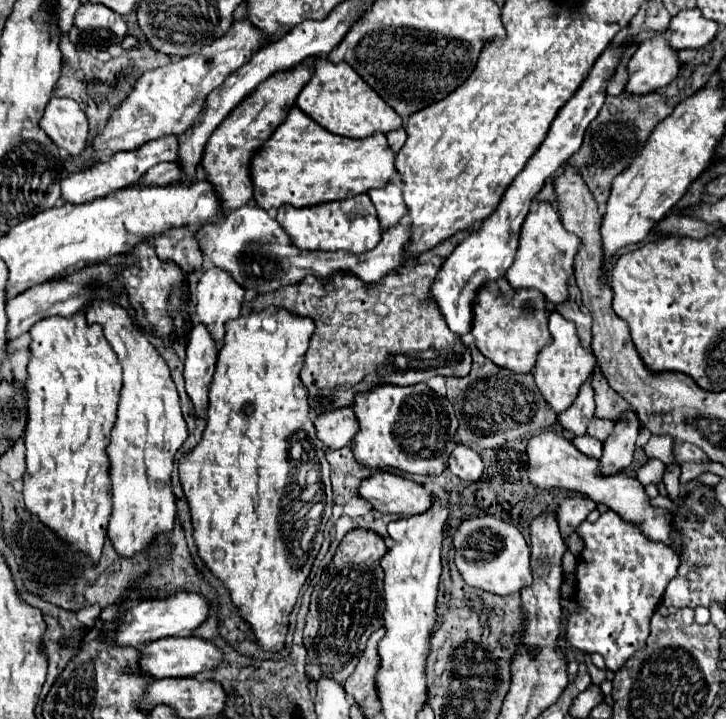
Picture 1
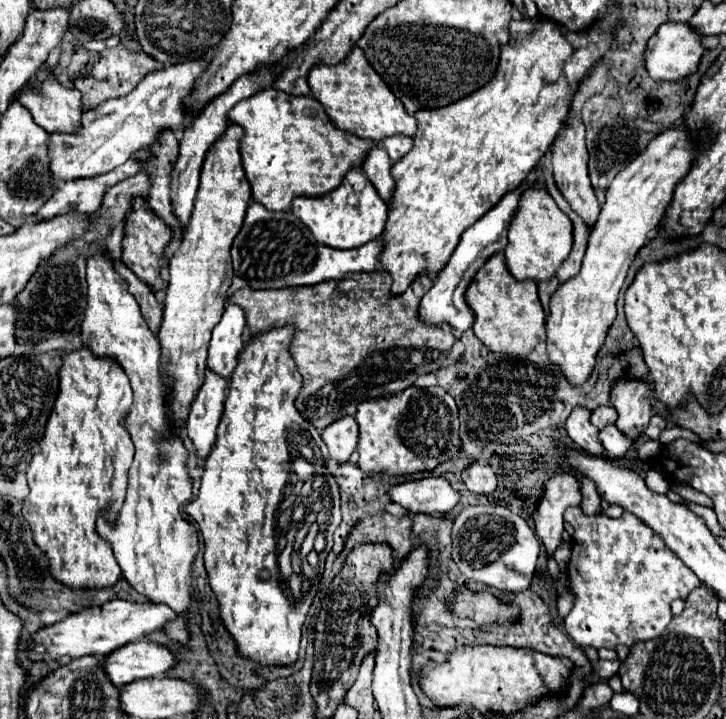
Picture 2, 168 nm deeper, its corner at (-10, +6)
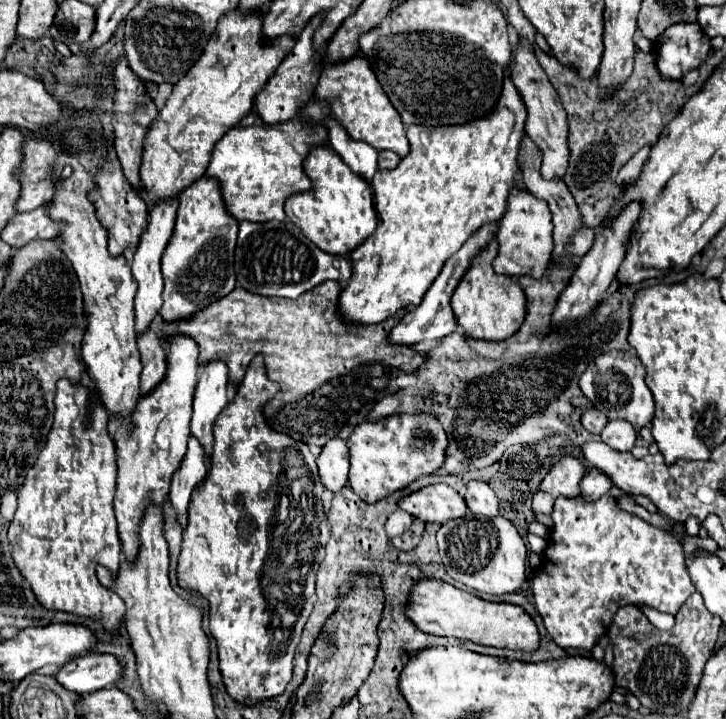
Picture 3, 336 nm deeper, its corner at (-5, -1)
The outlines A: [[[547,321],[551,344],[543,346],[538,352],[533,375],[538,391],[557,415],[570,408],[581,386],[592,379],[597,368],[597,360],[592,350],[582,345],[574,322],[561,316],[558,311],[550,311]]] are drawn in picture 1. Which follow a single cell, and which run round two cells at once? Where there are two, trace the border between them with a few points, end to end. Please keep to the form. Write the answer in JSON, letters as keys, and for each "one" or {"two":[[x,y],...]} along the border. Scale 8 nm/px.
{"A":"one"}

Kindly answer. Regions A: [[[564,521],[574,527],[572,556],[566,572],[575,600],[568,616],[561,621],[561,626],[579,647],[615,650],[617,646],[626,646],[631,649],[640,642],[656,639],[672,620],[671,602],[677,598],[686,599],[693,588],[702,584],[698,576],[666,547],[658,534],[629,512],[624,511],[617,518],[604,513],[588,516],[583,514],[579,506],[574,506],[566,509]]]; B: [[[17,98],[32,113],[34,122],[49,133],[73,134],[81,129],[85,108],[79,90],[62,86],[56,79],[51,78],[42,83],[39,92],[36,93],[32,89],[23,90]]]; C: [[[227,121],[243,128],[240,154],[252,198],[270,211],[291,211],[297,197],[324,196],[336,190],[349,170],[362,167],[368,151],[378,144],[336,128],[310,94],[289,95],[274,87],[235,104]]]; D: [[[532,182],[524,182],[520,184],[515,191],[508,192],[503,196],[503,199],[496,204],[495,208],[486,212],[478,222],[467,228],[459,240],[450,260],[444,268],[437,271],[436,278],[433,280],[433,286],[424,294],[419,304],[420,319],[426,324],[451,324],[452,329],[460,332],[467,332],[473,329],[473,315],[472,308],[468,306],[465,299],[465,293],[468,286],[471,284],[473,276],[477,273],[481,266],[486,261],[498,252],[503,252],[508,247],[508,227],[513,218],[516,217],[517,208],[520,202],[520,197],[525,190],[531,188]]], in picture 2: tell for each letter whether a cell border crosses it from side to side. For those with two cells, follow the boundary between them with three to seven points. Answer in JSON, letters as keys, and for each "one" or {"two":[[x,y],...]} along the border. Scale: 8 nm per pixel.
{"A":"one","B":"one","C":"one","D":"one"}

